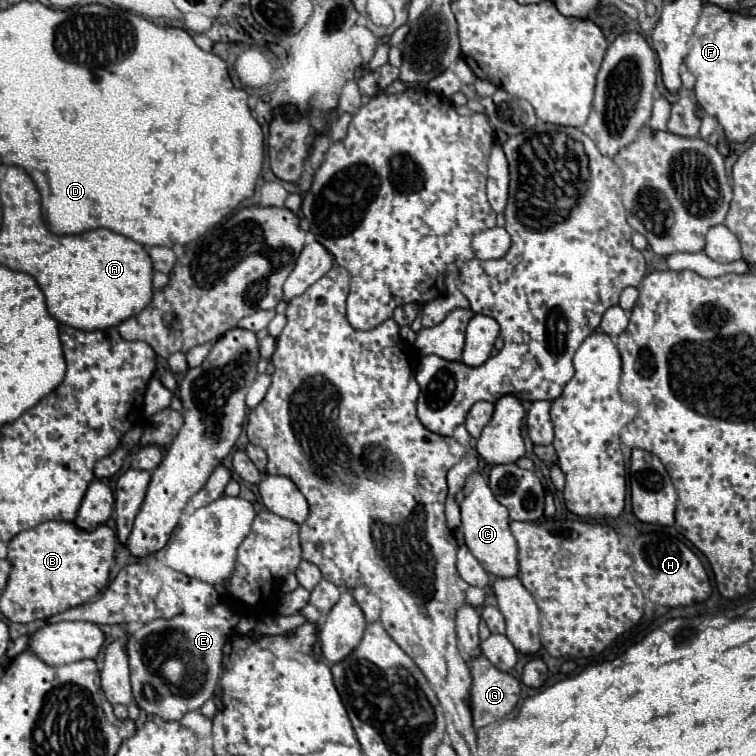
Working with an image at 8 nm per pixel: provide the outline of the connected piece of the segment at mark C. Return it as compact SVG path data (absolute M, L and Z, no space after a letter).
M478 473L472 475L472 479L466 485L466 499L460 503L462 511L462 531L466 537L466 545L470 553L480 561L486 573L492 573L500 579L510 579L512 575L518 577L520 565L518 565L518 545L510 531L510 517L508 509L500 505L490 491L486 479Z

